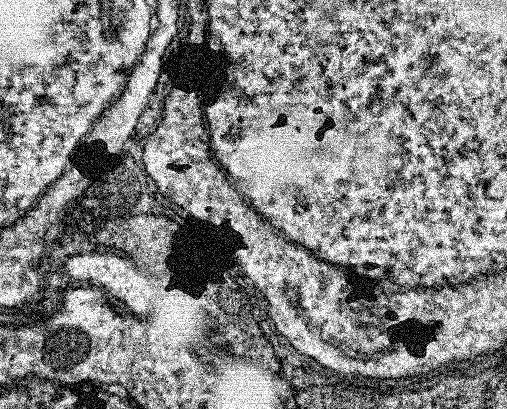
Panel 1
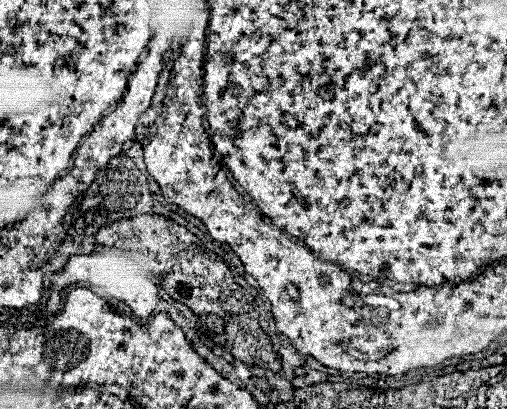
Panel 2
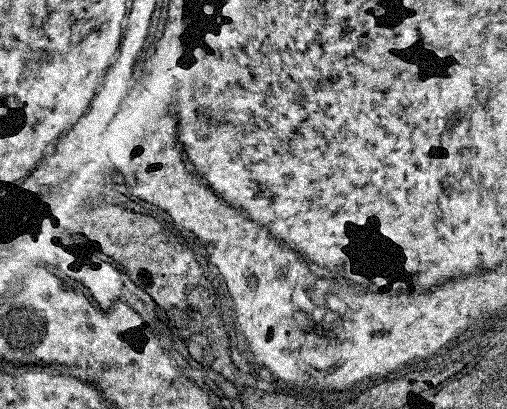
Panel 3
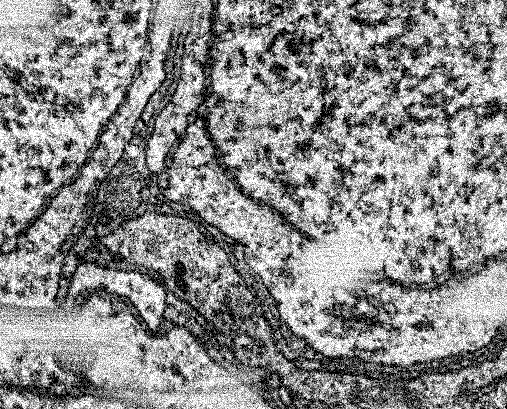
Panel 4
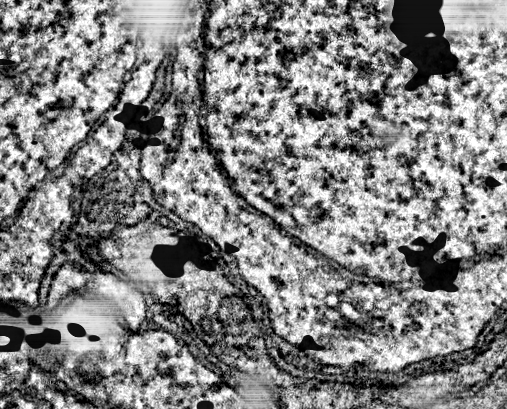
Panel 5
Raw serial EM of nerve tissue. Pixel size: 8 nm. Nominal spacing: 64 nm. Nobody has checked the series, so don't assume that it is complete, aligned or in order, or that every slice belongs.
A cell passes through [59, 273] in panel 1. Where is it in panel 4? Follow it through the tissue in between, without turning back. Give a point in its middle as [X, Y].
[147, 296]

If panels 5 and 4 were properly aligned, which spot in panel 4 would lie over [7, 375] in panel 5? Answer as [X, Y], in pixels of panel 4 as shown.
[35, 374]

